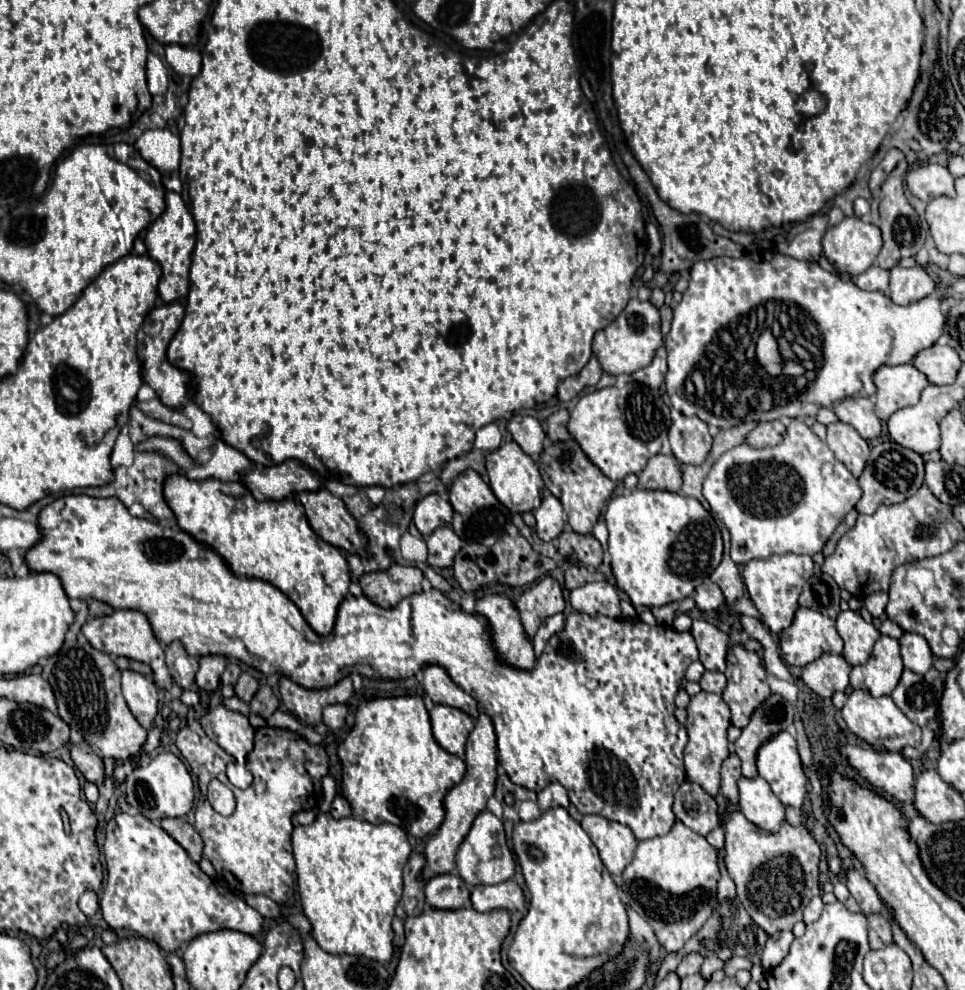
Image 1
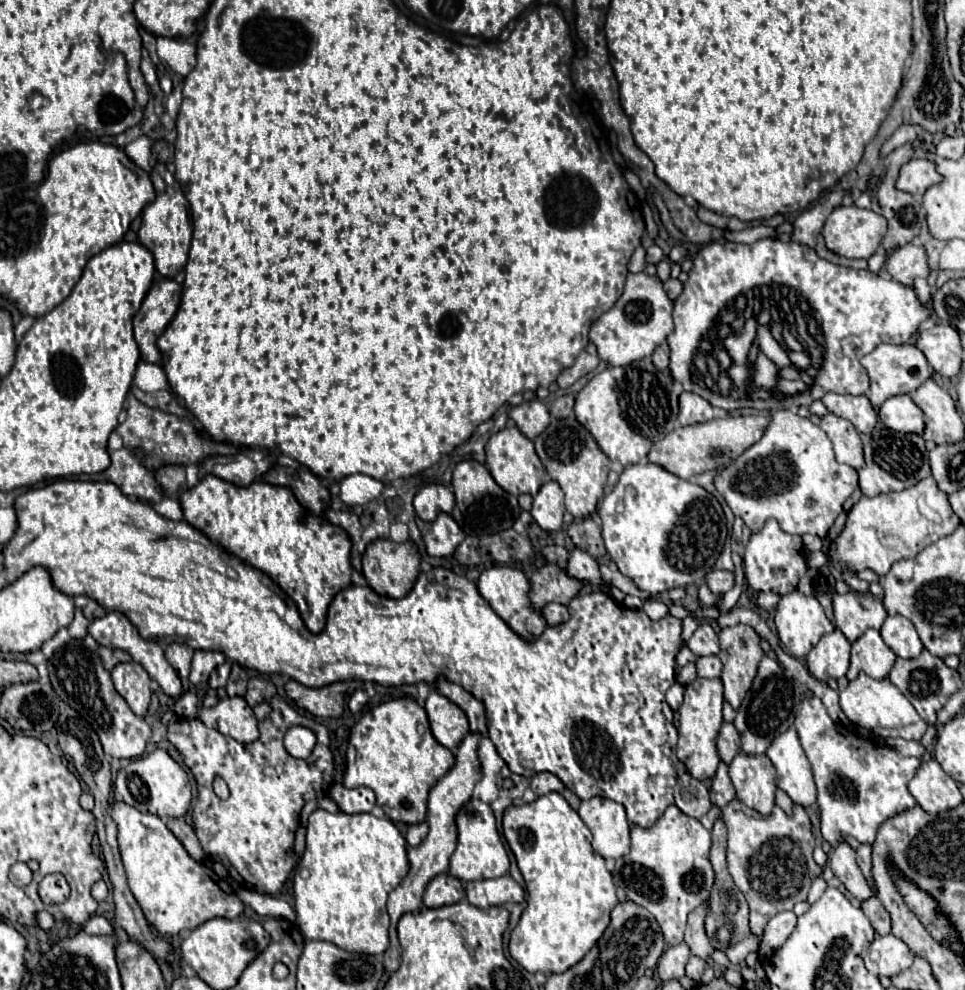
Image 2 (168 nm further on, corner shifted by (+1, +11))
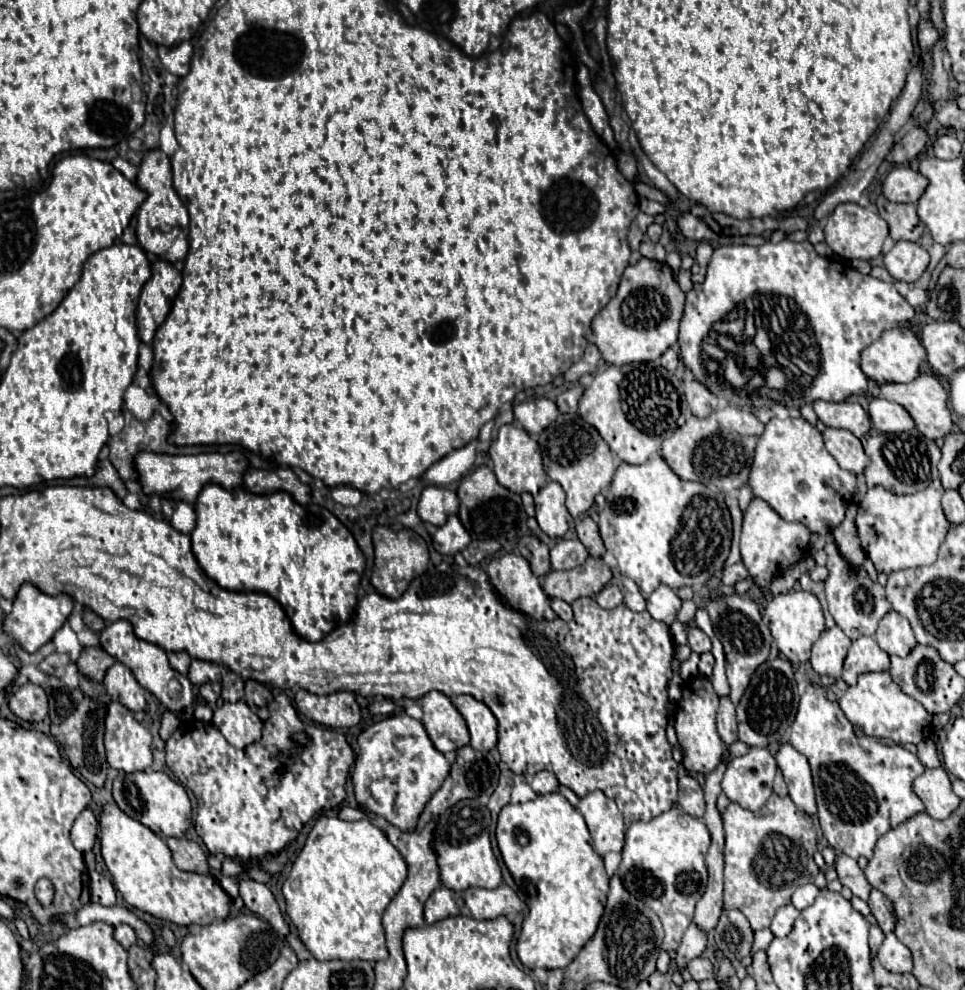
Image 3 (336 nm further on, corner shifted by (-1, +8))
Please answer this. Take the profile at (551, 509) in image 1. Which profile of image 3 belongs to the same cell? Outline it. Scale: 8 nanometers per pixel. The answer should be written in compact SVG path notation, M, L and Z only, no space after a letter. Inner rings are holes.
M549 482L539 490L535 496L535 508L537 508L537 522L541 530L557 540L567 532L567 510L565 510L565 492L557 482Z

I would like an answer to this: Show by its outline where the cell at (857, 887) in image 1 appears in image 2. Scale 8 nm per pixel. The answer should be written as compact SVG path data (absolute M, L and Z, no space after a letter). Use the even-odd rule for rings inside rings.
M839 843L829 855L829 867L833 869L835 877L847 887L847 891L857 899L865 901L873 895L871 887L867 885L861 869L855 863L855 851L847 843Z

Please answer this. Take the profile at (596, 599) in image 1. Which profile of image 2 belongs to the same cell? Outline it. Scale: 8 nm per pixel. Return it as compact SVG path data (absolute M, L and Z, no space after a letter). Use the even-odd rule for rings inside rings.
M571 547L569 549L569 561L567 561L567 573L579 581L601 585L601 573L597 561L583 549Z

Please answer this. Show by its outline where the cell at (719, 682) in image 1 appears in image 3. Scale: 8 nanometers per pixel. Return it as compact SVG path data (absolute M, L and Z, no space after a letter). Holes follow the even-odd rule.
M711 652L707 654L701 654L701 662L699 662L699 674L705 676L705 678L711 678L713 676L713 666L715 666L715 658Z

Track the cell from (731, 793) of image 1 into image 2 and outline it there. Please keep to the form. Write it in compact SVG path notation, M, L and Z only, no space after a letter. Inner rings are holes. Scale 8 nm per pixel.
M723 721L721 729L719 729L717 749L719 749L719 757L725 763L729 763L741 751L741 739L739 739L739 733L737 733L737 729L735 729L733 723Z

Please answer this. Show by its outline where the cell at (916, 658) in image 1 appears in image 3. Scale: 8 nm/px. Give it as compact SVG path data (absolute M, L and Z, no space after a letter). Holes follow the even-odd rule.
M891 610L877 628L875 640L879 644L881 650L885 650L889 656L907 656L909 650L913 650L913 646L917 646L915 634L909 626L909 620L903 618L901 614L897 614L895 610Z

